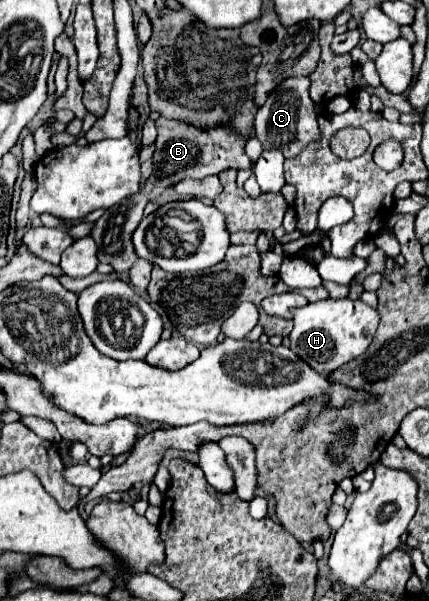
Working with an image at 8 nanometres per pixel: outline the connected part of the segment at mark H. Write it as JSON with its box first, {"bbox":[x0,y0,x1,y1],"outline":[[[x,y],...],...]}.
{"bbox":[289,300,379,374],"outline":[[[319,300],[311,302],[303,308],[293,310],[293,330],[289,334],[291,338],[291,350],[303,358],[311,368],[315,368],[321,374],[331,374],[339,366],[347,364],[349,360],[355,360],[361,356],[367,346],[373,340],[373,334],[379,324],[379,314],[371,306],[367,306],[361,300]]]}

